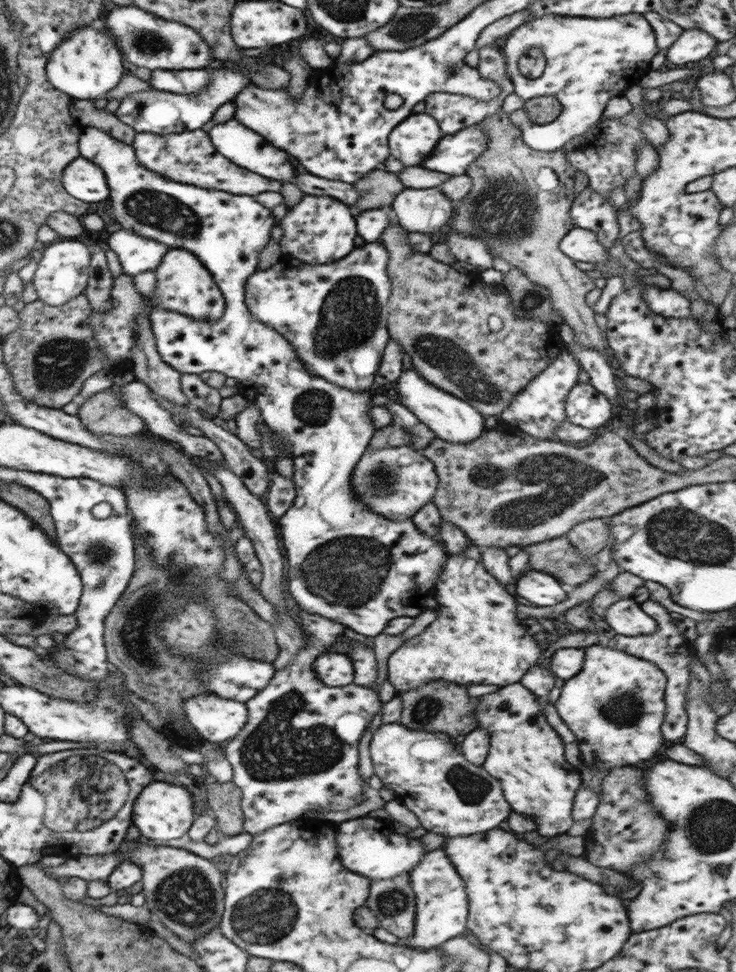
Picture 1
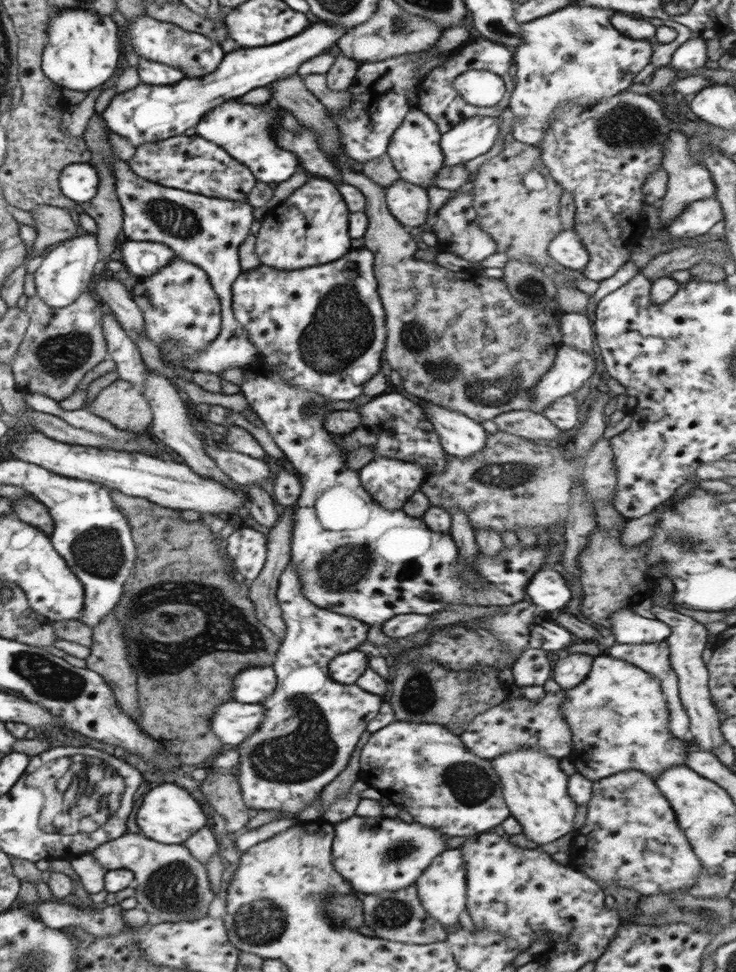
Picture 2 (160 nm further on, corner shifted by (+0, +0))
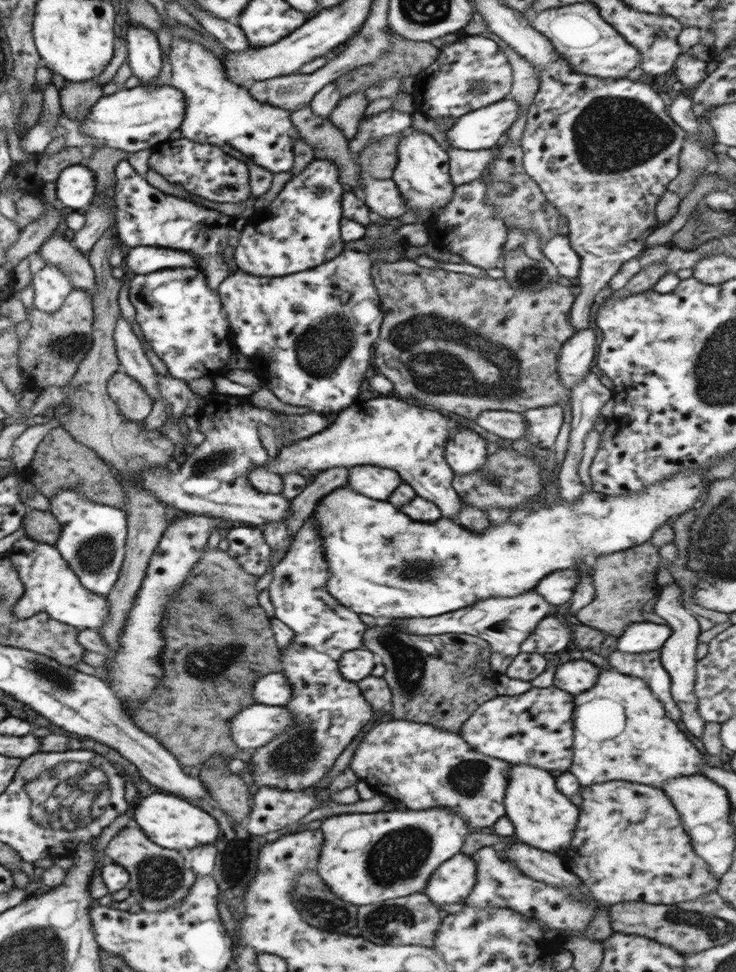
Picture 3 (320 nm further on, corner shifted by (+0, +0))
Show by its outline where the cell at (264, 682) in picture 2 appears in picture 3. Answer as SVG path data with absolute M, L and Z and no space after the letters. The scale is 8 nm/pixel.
M281 672L267 673L254 683L255 703L267 706L286 707L292 698L286 676Z

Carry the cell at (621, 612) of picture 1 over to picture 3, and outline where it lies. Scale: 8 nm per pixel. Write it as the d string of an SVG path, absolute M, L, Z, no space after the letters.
M651 621L635 622L627 626L624 634L619 636L616 649L630 654L661 650L670 635L671 628L668 625Z

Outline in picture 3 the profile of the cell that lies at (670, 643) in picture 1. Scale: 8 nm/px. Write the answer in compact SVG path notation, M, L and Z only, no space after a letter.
M615 649L609 656L609 662L618 672L644 680L652 694L664 705L666 715L675 723L682 720L682 713L671 695L671 678L662 666L660 650L630 654Z

